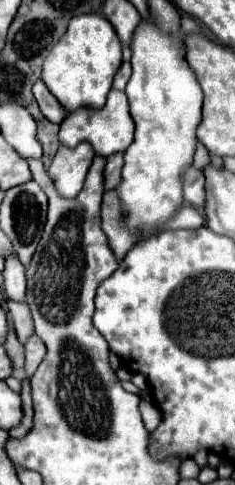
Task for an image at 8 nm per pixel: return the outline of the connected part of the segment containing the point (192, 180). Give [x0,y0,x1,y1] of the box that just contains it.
[184,167,206,207]

